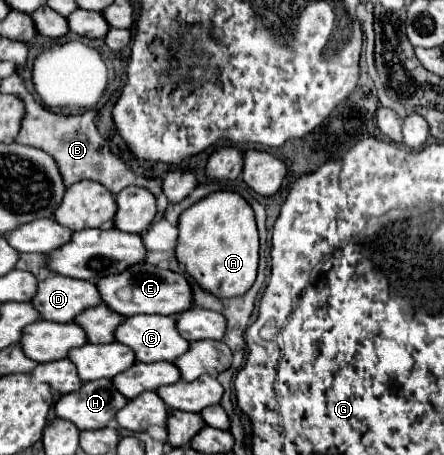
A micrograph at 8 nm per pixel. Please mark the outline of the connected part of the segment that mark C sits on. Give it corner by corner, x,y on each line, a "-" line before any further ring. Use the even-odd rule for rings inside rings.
126,317
116,327
114,339
128,345
134,351
136,361
142,363
174,361
188,351
188,341
178,335
174,317

